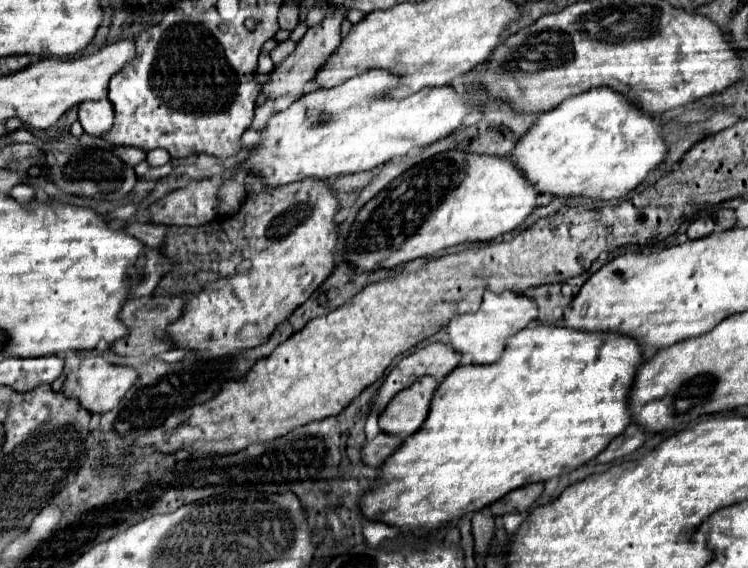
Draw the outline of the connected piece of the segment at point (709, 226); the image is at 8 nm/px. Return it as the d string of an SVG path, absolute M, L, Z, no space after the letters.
M699 218L693 220L687 228L687 238L689 240L697 240L697 238L705 238L715 230L715 222L711 218Z

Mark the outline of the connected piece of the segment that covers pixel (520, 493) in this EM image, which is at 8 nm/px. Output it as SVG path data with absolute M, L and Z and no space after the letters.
M527 484L523 488L509 492L507 496L503 496L503 500L497 500L495 504L491 504L489 510L493 512L493 516L503 516L503 514L509 514L509 512L511 514L525 512L533 506L533 502L541 496L541 492L543 492L543 484Z

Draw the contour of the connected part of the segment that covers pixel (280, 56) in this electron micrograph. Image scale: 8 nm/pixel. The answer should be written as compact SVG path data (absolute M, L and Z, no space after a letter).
M285 40L285 42L279 42L273 50L271 50L271 58L273 58L273 62L275 64L279 64L281 60L285 60L293 50L295 50L295 42L291 42L291 40Z

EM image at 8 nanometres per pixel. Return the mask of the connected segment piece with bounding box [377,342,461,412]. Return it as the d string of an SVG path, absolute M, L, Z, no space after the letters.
M433 342L427 344L413 354L401 358L401 362L391 370L385 384L379 388L377 398L381 400L379 412L387 406L387 402L401 390L409 388L421 376L433 376L435 380L443 380L461 364L461 356L449 348L449 344Z

